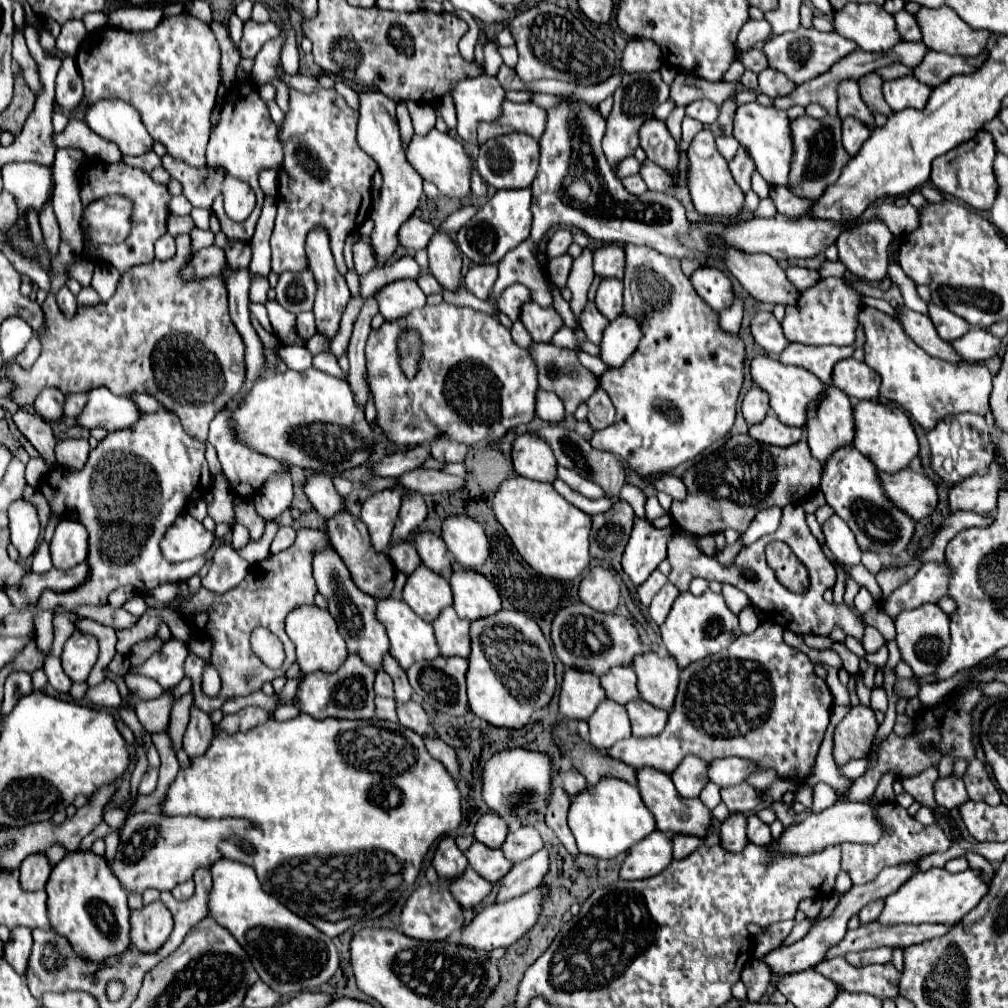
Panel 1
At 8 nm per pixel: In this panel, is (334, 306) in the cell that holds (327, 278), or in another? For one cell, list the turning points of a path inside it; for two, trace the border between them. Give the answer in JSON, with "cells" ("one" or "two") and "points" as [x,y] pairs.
{"cells":"one","points":[[337,304]]}

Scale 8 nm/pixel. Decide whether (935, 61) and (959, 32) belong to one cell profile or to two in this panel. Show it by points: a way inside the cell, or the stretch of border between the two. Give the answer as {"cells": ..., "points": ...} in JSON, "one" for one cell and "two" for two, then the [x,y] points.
{"cells":"two","points":[[927,49],[934,49],[951,55],[976,57],[987,48],[991,34]]}

